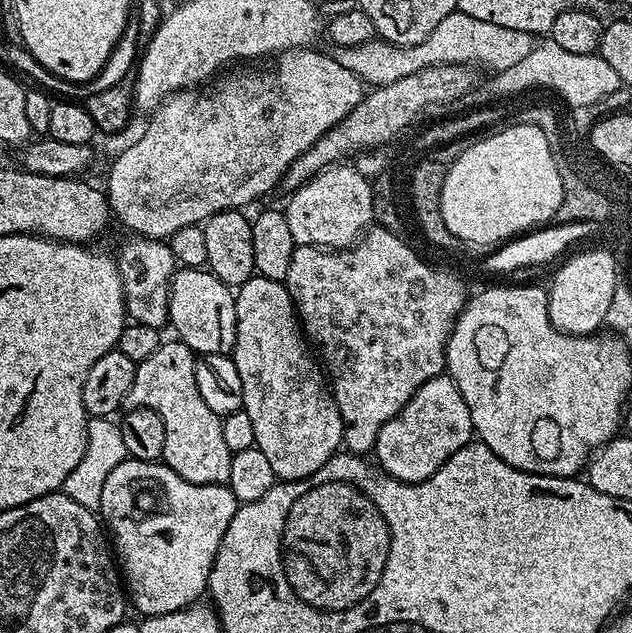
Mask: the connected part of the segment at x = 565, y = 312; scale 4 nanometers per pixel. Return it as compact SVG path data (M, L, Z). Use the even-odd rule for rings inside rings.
M590 249L594 250L584 250L574 255L569 262L561 261L560 271L552 278L552 286L547 287L548 315L554 328L564 334L595 335L599 331L596 329L605 325L610 302L614 297L616 262L611 249Z

